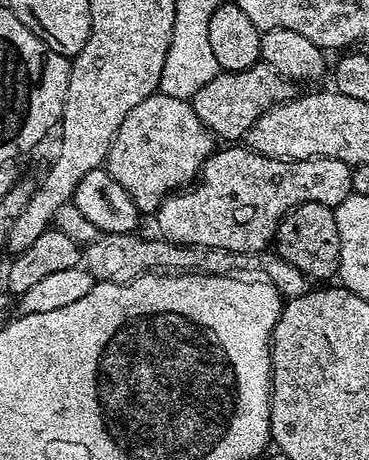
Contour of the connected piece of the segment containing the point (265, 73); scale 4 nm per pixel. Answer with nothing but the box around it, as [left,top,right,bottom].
[191,62,299,142]

